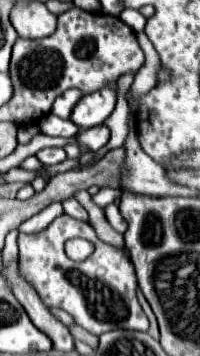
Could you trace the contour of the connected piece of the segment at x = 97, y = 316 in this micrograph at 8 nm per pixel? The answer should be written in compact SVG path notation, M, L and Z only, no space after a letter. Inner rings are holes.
M64 213L40 233L20 233L18 247L20 275L36 289L44 305L64 309L80 327L84 327L92 335L102 335L112 329L148 331L148 317L144 315L136 299L138 283L132 261L122 249L100 241L86 221L78 221ZM72 237L82 237L94 243L94 253L80 263L68 259L68 255L64 253L64 243Z

